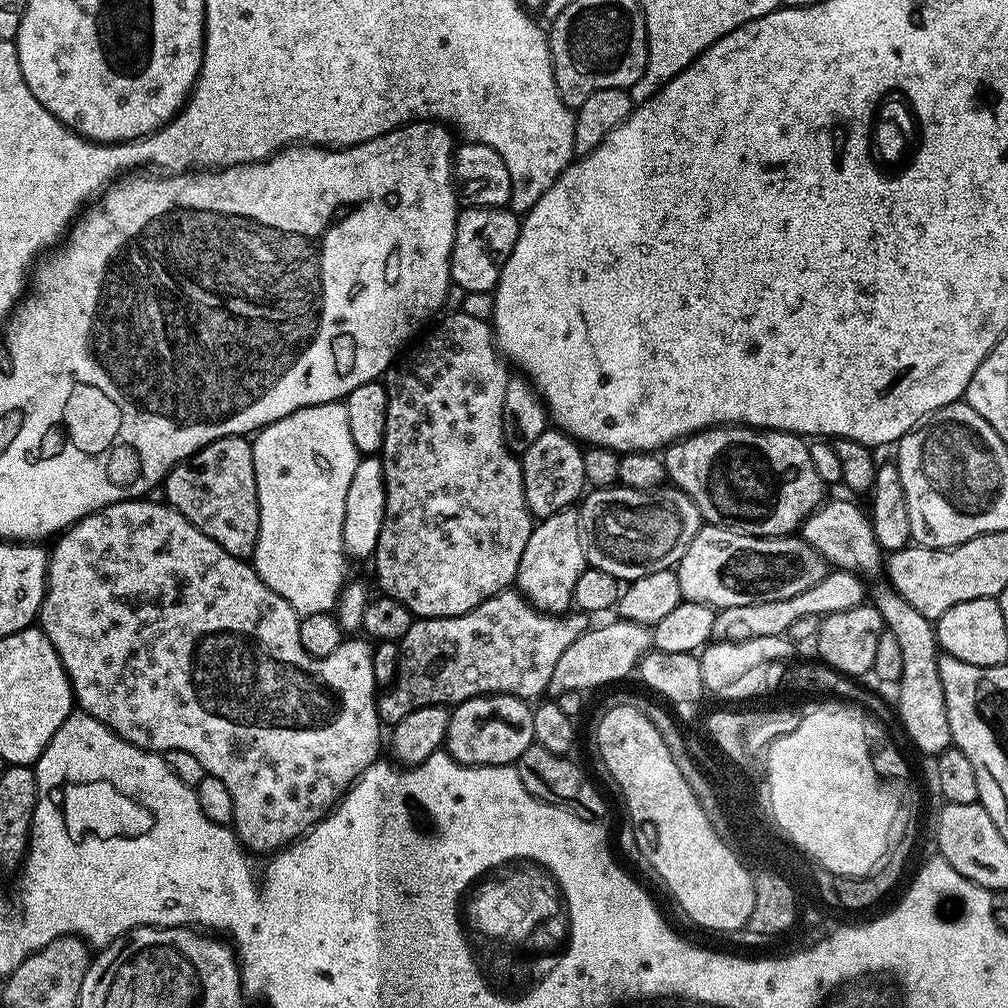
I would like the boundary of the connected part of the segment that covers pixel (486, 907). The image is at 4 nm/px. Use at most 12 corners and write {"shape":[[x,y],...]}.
{"shape":[[504,856],[456,892],[476,976],[512,1004],[572,952],[556,868]]}

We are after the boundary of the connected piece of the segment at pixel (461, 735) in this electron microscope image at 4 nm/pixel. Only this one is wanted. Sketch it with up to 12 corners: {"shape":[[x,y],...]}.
{"shape":[[479,696],[451,709],[459,764],[515,765],[534,743],[529,701]]}

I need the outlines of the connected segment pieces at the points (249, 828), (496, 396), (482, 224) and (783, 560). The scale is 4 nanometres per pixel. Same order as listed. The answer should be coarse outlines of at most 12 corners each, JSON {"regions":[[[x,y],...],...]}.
{"regions":[[[167,502],[59,533],[79,711],[234,798],[252,854],[381,755],[373,645]],[[485,317],[382,377],[383,595],[416,618],[511,589],[530,542]],[[465,207],[456,218],[452,284],[495,289],[517,213]],[[705,523],[674,571],[719,610],[794,598],[830,565],[799,535]]]}

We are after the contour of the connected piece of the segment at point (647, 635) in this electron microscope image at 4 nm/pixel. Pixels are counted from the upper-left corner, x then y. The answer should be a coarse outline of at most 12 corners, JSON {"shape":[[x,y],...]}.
{"shape":[[591,627],[554,666],[549,695],[616,682],[651,649],[651,629]]}

